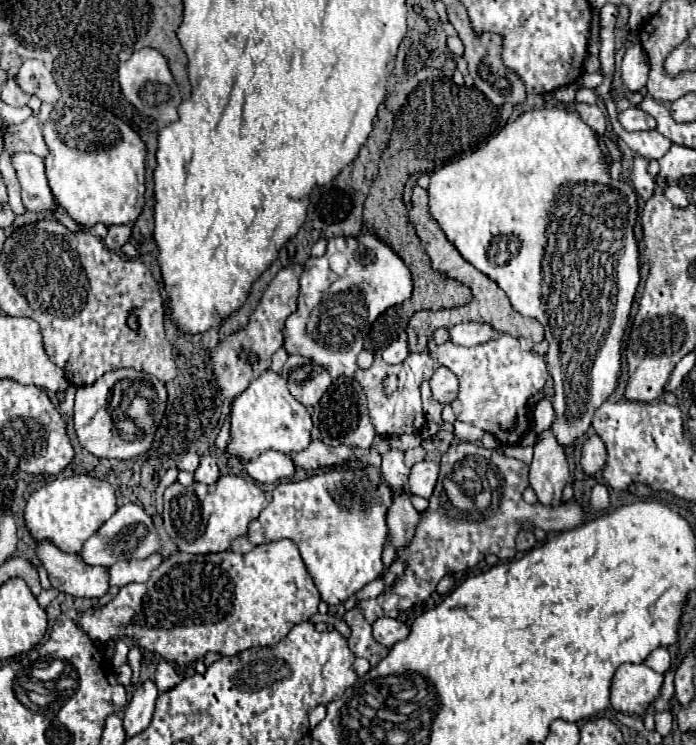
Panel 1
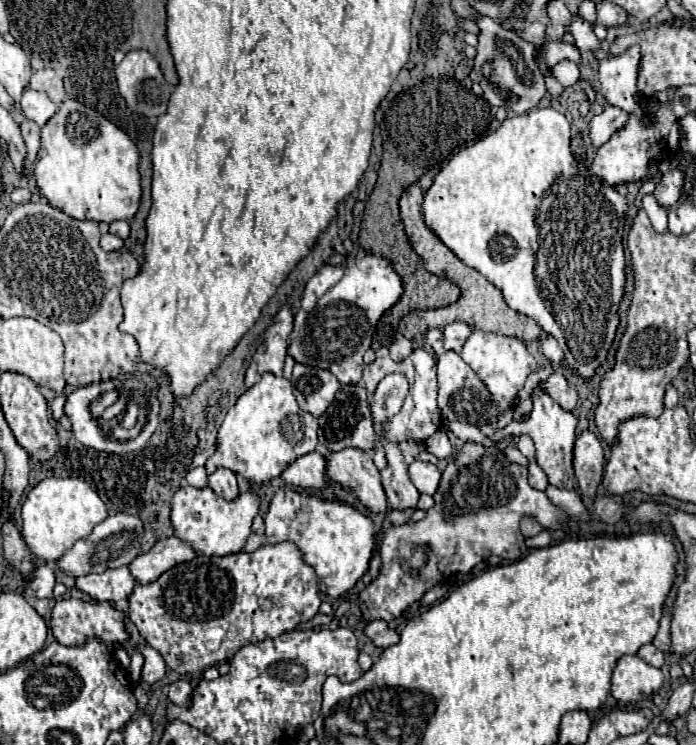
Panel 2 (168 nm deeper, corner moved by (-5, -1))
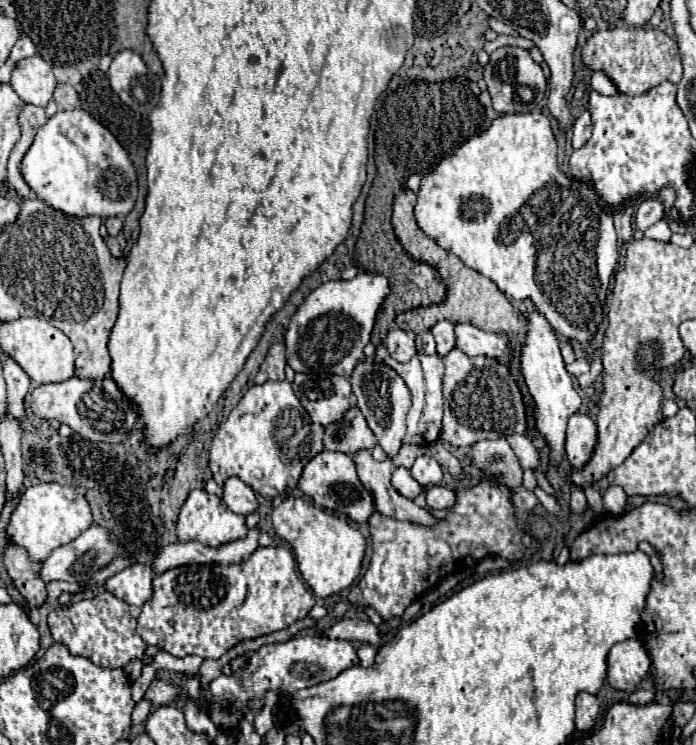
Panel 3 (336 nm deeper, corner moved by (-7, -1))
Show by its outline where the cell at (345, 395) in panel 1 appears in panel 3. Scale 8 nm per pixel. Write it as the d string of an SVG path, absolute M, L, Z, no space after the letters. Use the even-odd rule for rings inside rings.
M350 408L342 422L326 426L326 434L324 434L326 450L354 454L364 448L374 448L376 444L378 442L358 408Z

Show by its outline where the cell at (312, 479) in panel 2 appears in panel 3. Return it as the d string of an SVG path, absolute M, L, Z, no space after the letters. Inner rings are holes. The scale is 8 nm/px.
M322 450L322 454L316 454L306 466L304 472L300 476L298 488L310 496L318 506L326 508L326 510L334 510L358 524L368 522L368 518L374 514L374 496L368 488L364 488L364 484L360 482L358 474L356 474L356 464L352 460L350 454L344 452L330 452L330 450Z

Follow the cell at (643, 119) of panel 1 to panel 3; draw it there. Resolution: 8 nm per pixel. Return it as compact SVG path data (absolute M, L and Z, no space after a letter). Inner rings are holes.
M584 112L576 118L572 128L572 146L582 148L586 144L586 138L590 138L590 112Z

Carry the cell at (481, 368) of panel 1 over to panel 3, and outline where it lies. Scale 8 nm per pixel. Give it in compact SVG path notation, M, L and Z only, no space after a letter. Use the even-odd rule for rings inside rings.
M456 324L454 336L456 336L456 348L468 356L486 354L486 356L498 358L498 362L506 362L506 364L508 364L510 354L518 356L520 344L508 342L506 334L484 332L472 324Z

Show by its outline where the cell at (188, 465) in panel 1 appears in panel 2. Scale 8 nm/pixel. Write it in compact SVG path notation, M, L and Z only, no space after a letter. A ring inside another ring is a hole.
M266 372L260 382L246 390L228 410L218 430L218 450L206 460L206 472L212 474L216 468L224 466L256 484L268 482L276 478L288 462L314 452L318 442L316 430L318 420L298 406L290 380Z

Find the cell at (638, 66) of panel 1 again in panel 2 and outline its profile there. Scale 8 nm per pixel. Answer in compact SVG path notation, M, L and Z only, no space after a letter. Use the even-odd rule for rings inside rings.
M630 46L620 56L606 56L598 64L602 94L606 102L618 106L638 118L646 118L640 112L640 92L638 92L638 76L640 76L642 52L640 46Z

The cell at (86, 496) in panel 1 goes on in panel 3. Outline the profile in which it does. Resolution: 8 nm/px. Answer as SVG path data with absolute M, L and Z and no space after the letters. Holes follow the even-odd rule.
M42 482L22 492L6 524L6 534L10 544L18 544L28 550L30 560L44 562L54 548L72 542L82 530L90 528L92 520L94 518L92 518L88 500L82 494L78 494L74 488L60 486L56 482L50 482L50 484Z

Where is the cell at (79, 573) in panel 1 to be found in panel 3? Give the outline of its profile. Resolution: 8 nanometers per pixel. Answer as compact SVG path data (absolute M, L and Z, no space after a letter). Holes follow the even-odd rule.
M132 564L108 578L106 590L126 604L134 604L140 608L152 596L152 578L154 570L150 566Z

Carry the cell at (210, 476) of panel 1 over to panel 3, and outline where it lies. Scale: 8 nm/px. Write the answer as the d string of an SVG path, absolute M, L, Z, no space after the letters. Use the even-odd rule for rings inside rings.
M232 476L232 478L226 480L222 500L226 502L226 506L234 514L240 514L240 516L248 516L248 514L252 514L252 512L258 510L258 500L256 500L254 490L250 486L246 486L236 476Z

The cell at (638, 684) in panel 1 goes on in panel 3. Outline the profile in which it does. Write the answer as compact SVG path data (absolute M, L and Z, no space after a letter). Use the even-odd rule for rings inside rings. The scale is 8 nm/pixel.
M630 638L610 648L606 680L616 690L634 692L642 678L648 674L648 668L650 656L646 648L636 638Z

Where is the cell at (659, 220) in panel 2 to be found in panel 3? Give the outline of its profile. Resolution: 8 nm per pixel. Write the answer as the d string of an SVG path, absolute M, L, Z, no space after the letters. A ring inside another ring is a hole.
M660 220L656 224L652 224L646 232L644 232L646 238L652 238L652 240L658 240L658 242L668 242L672 232L670 232L670 226L666 220Z

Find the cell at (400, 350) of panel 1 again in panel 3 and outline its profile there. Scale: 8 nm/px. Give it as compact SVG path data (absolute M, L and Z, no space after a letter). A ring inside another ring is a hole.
M390 328L388 330L384 346L388 348L388 354L398 362L408 362L416 354L414 334L406 332L406 330L400 330L400 328Z

